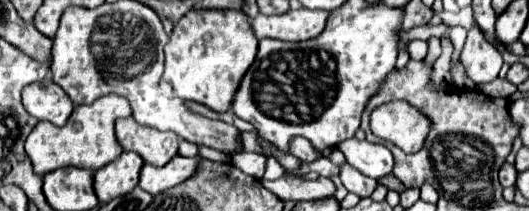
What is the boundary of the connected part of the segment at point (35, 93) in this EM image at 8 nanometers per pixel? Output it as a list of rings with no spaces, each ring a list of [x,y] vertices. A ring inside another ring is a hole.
[[[50,78],[28,84],[22,92],[22,102],[32,116],[56,126],[62,126],[74,110],[70,96],[66,96],[66,92],[62,92],[62,88]]]

